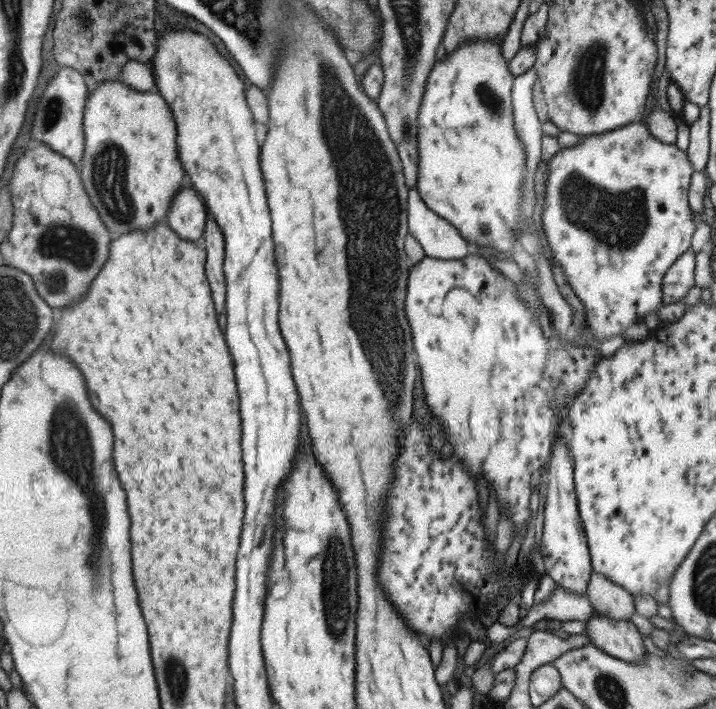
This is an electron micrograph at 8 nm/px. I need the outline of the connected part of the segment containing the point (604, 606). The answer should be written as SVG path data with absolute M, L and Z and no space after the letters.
M594 570L589 573L586 597L595 613L631 623L630 618L635 613L633 596Z

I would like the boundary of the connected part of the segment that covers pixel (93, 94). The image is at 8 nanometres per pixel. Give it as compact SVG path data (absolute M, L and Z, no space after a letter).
M113 78L112 81L99 81L94 89L88 89L86 99L83 107L82 116L82 129L83 129L83 154L80 163L77 166L78 173L82 182L82 187L89 197L90 203L93 208L96 208L97 214L100 216L101 222L108 228L113 236L120 235L126 232L142 230L148 231L151 227L154 227L155 223L165 222L166 212L173 195L176 195L177 189L186 184L186 176L180 165L176 153L176 128L174 120L168 107L168 104L164 102L161 95L150 91L139 92L132 89L128 84L125 84L119 78Z

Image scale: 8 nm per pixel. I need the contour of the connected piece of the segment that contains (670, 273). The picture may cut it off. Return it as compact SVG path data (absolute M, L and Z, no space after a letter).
M690 248L669 266L667 273L661 279L661 305L669 305L684 298L687 291L694 285L694 256Z

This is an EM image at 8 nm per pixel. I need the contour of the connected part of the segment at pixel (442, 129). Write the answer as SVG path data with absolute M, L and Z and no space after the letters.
M472 42L456 46L443 60L435 61L426 77L418 110L416 191L424 205L446 220L474 249L476 244L499 252L506 259L511 244L527 228L520 216L520 196L525 153L513 131L511 74L498 42Z

